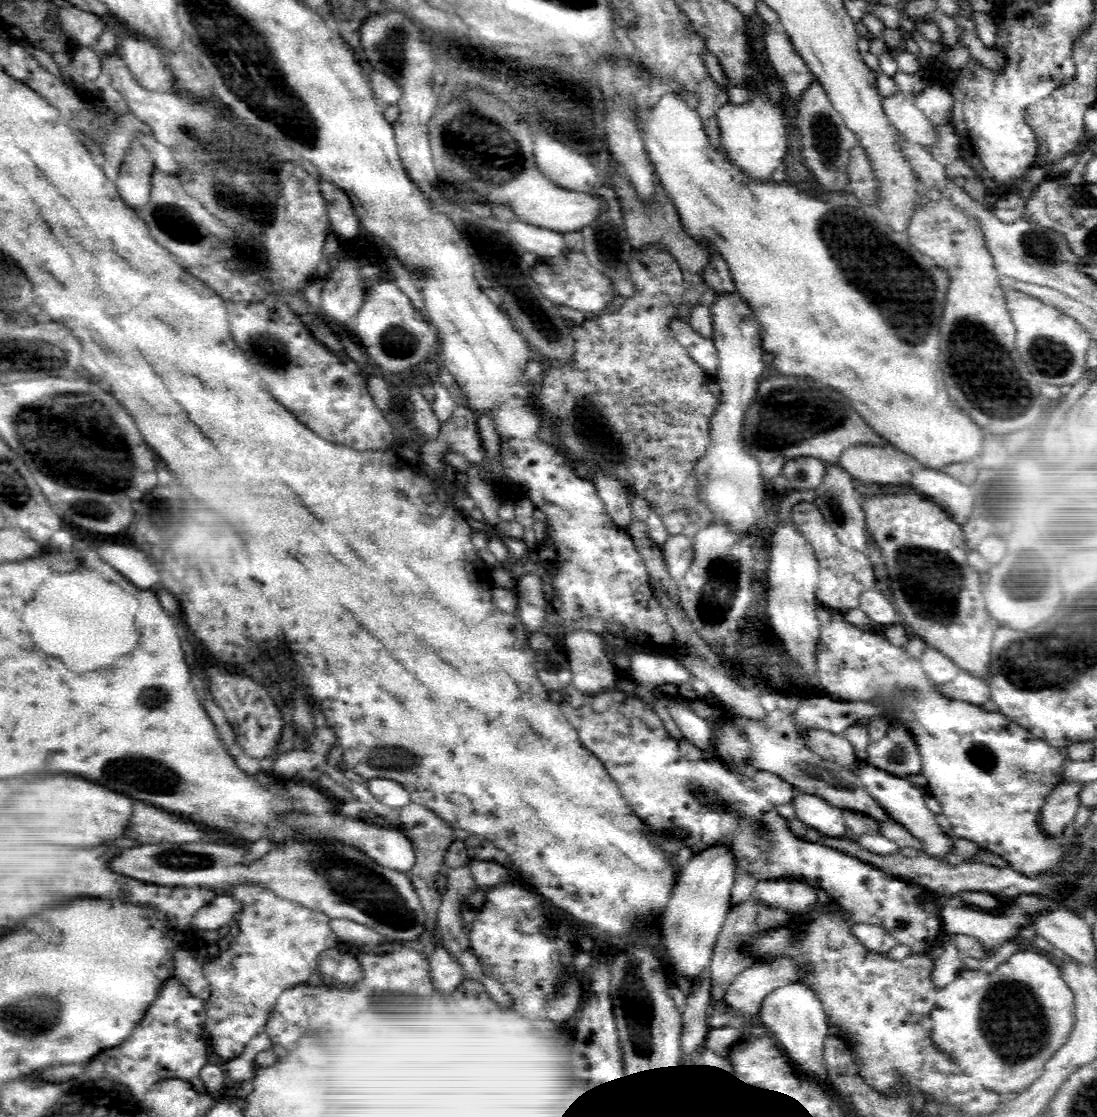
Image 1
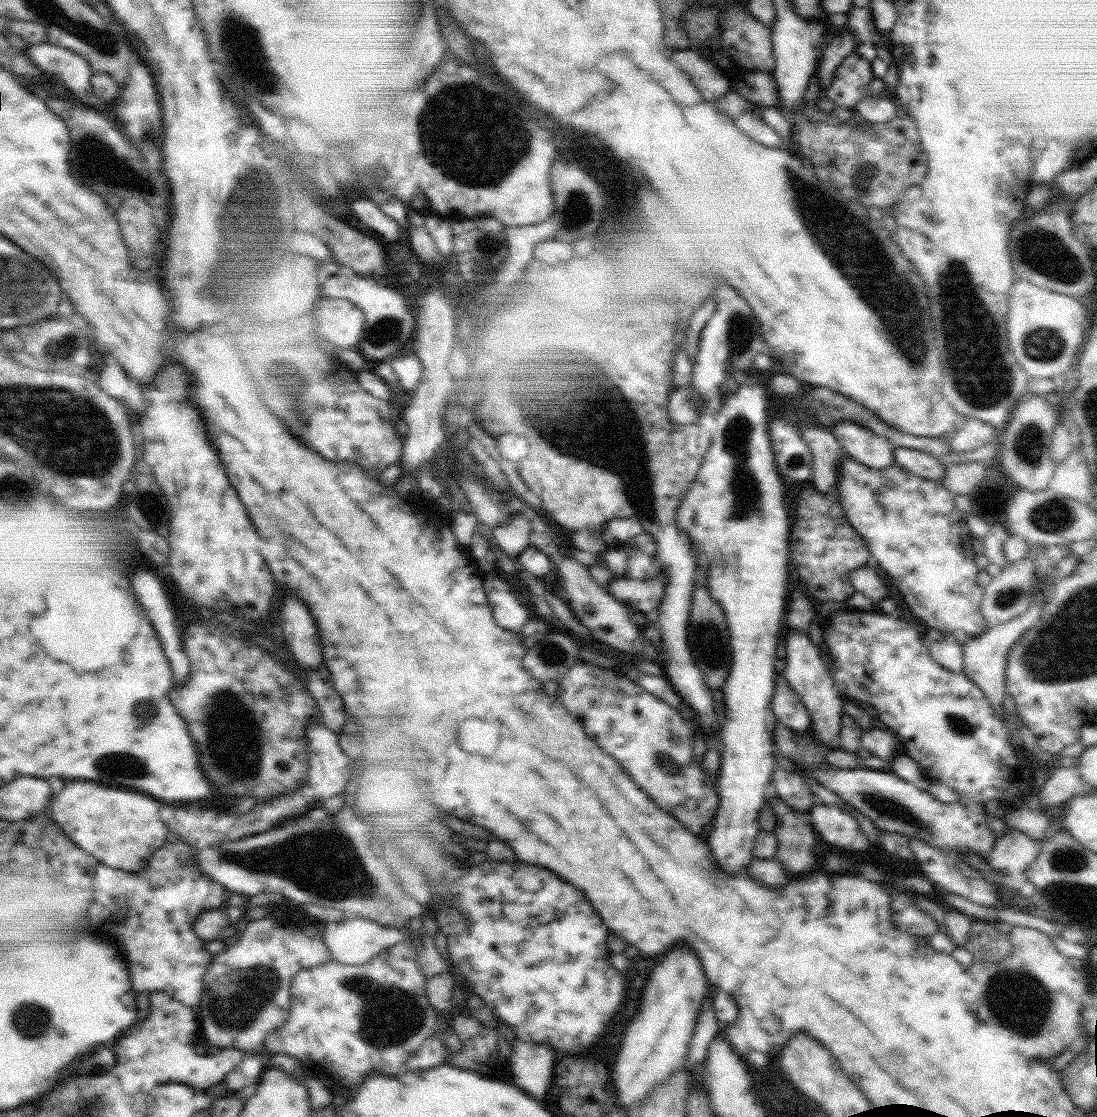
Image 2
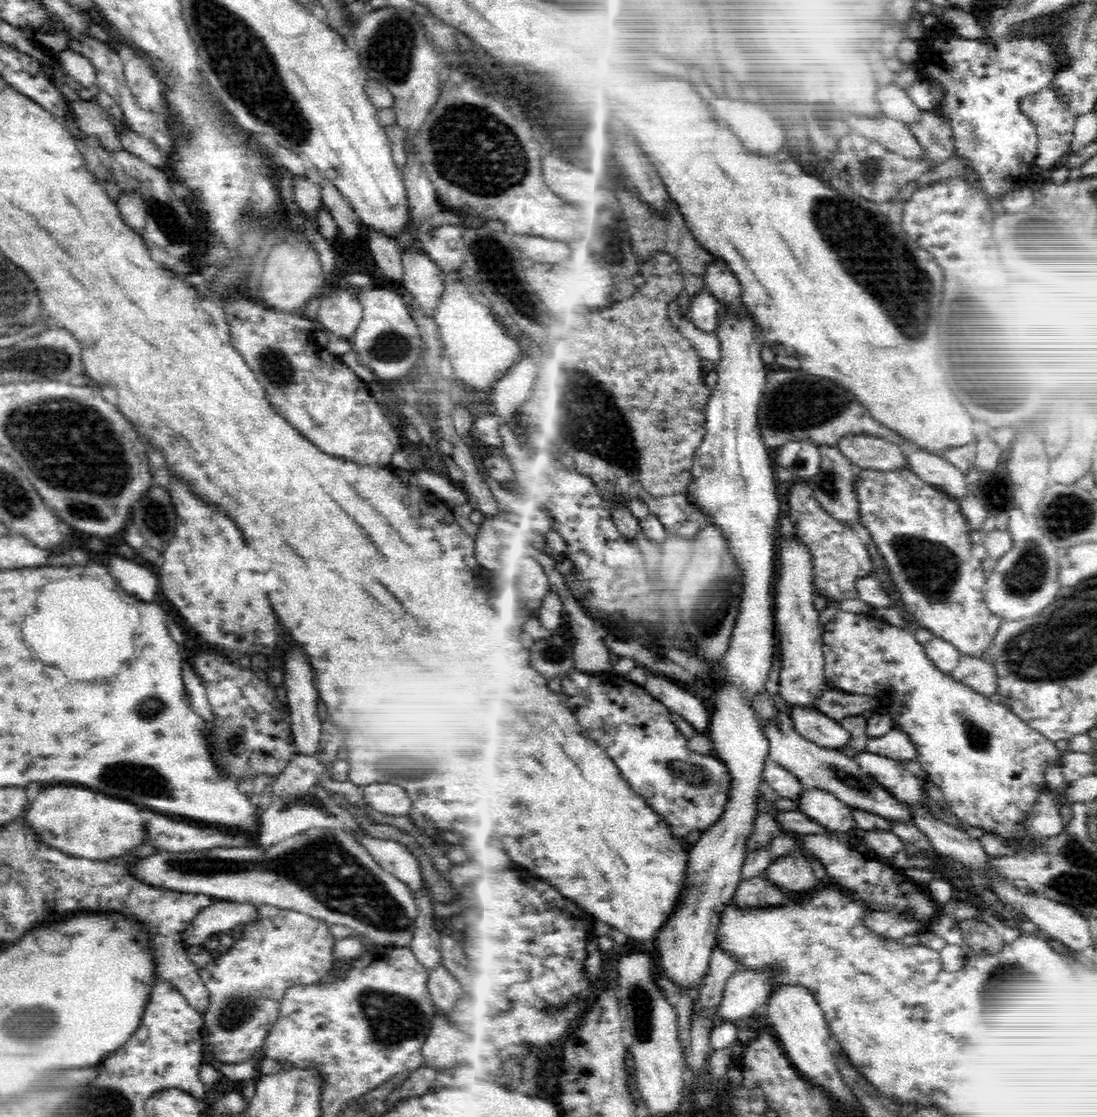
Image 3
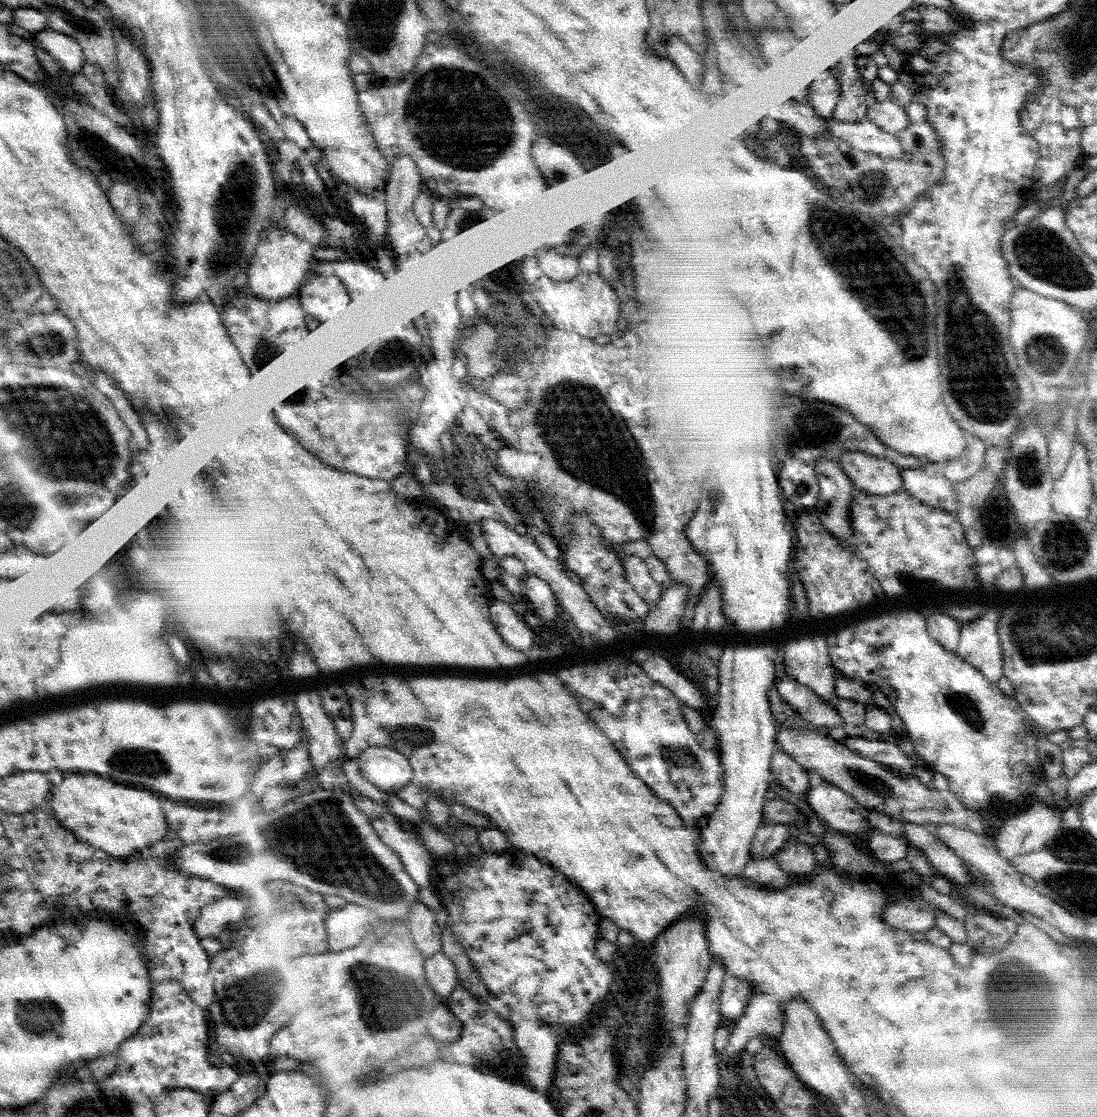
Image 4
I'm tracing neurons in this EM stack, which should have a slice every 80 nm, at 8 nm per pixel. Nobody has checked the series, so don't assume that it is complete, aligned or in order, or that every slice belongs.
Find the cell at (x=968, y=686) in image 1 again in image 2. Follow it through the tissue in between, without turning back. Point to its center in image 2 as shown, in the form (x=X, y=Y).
(x=984, y=663)

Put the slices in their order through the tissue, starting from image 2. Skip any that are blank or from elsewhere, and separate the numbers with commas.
2, 4, 3, 1

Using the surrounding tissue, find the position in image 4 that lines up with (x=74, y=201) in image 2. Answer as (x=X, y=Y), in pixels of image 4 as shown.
(x=64, y=189)

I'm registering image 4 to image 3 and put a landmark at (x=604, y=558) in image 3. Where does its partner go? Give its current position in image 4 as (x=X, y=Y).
(x=609, y=592)

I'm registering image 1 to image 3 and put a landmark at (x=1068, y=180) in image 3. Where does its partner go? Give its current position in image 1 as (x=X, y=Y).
(x=1067, y=187)

